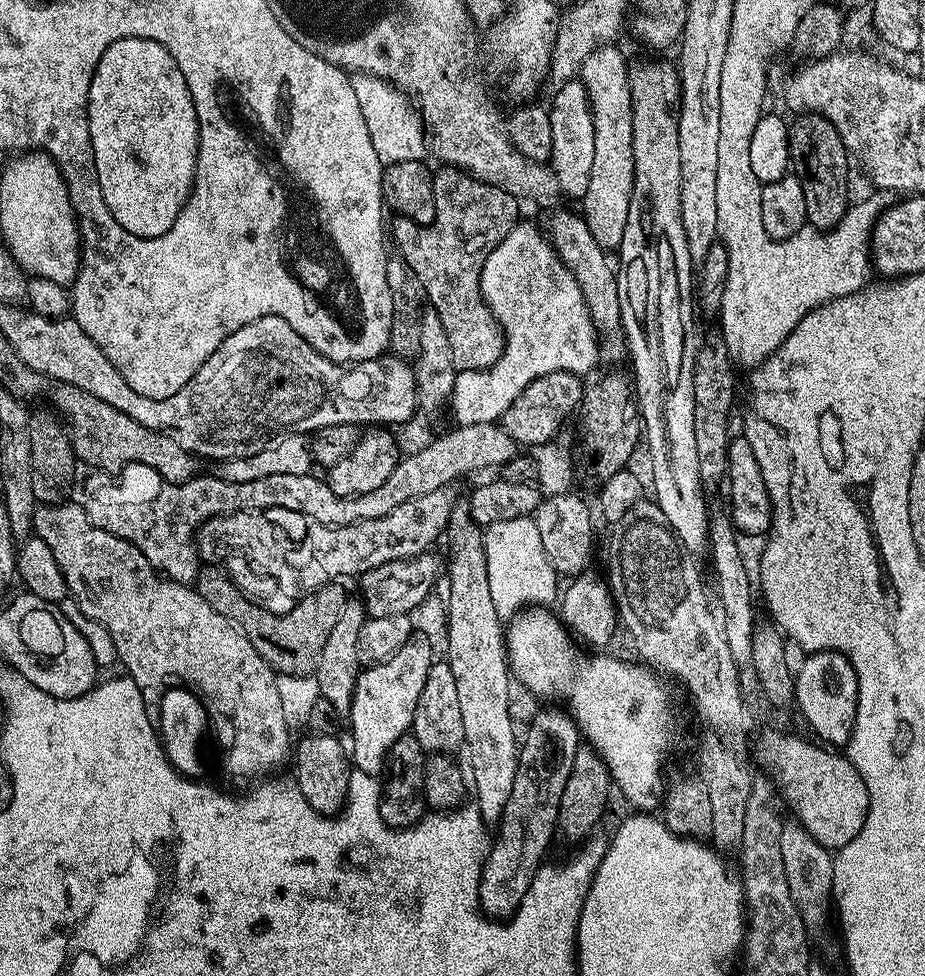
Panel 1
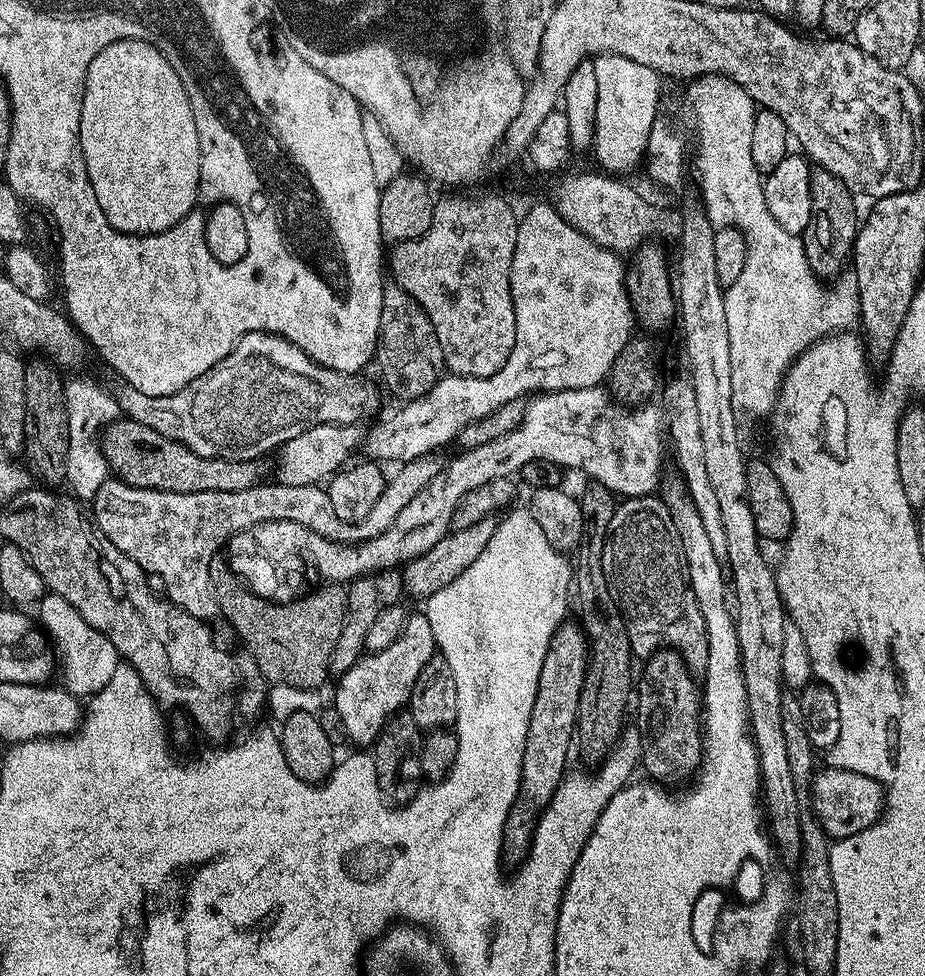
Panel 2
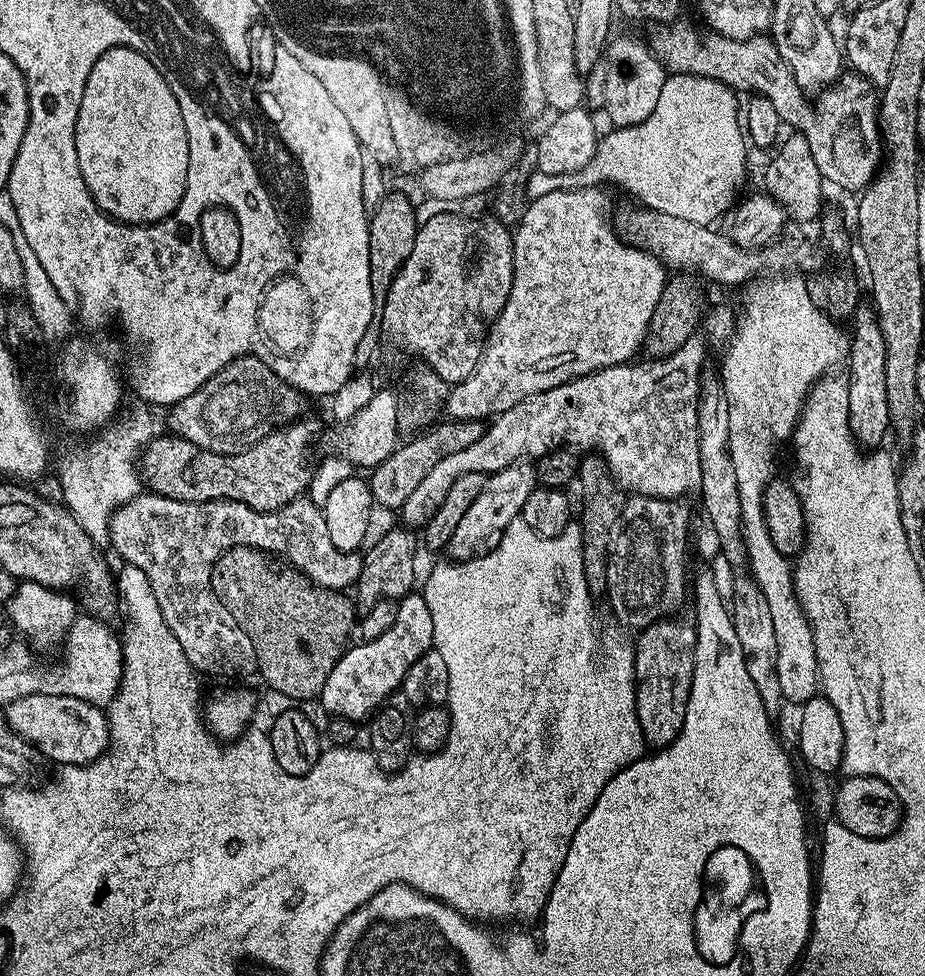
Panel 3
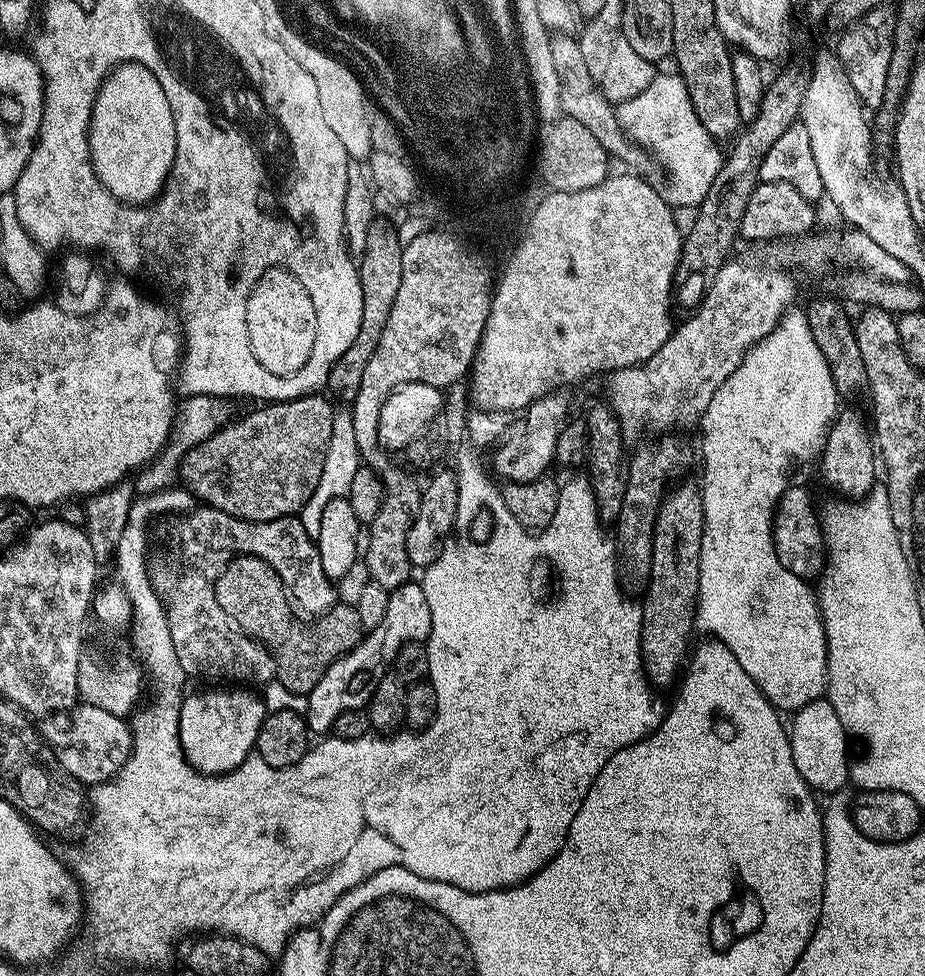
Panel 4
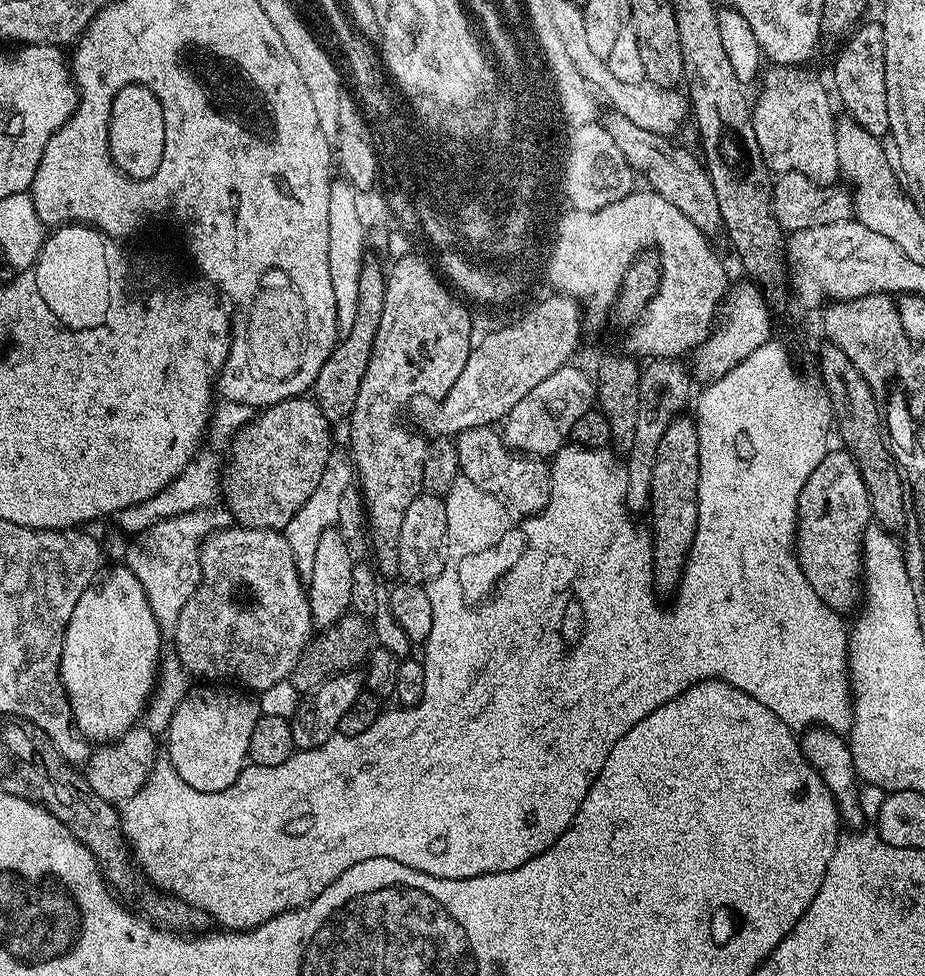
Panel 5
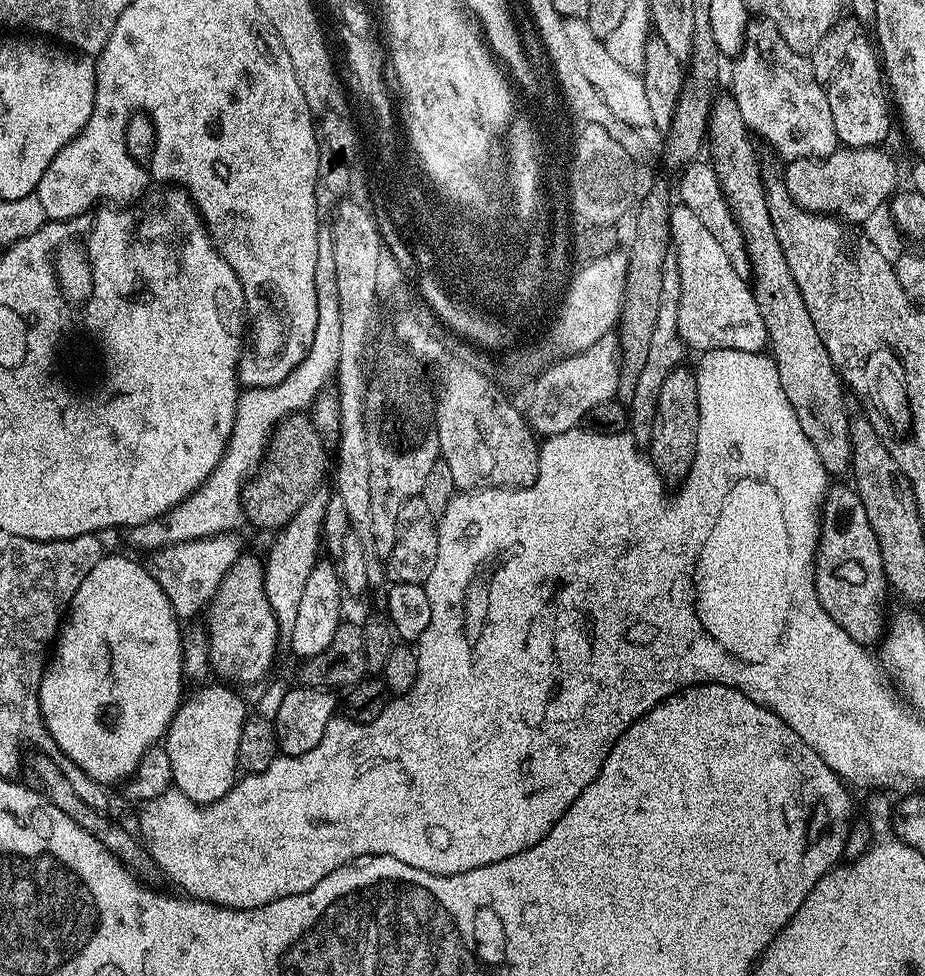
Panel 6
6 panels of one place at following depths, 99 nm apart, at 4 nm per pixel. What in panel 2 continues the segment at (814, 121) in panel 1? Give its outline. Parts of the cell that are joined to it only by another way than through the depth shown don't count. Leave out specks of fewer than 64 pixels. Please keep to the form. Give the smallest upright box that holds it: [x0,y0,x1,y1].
[802,167,858,278]

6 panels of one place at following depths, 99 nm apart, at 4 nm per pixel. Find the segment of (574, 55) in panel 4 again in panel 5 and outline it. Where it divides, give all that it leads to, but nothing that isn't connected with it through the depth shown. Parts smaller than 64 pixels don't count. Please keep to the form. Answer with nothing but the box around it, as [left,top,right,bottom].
[602,110,722,238]

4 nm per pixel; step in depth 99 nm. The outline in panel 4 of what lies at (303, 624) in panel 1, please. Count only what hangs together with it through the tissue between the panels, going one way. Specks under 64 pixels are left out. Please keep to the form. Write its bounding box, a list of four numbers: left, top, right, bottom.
[216,556,366,697]

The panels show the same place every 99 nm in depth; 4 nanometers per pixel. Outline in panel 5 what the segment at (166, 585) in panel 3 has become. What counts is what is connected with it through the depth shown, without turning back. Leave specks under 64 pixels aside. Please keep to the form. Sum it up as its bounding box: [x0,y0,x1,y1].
[174,526,313,694]

